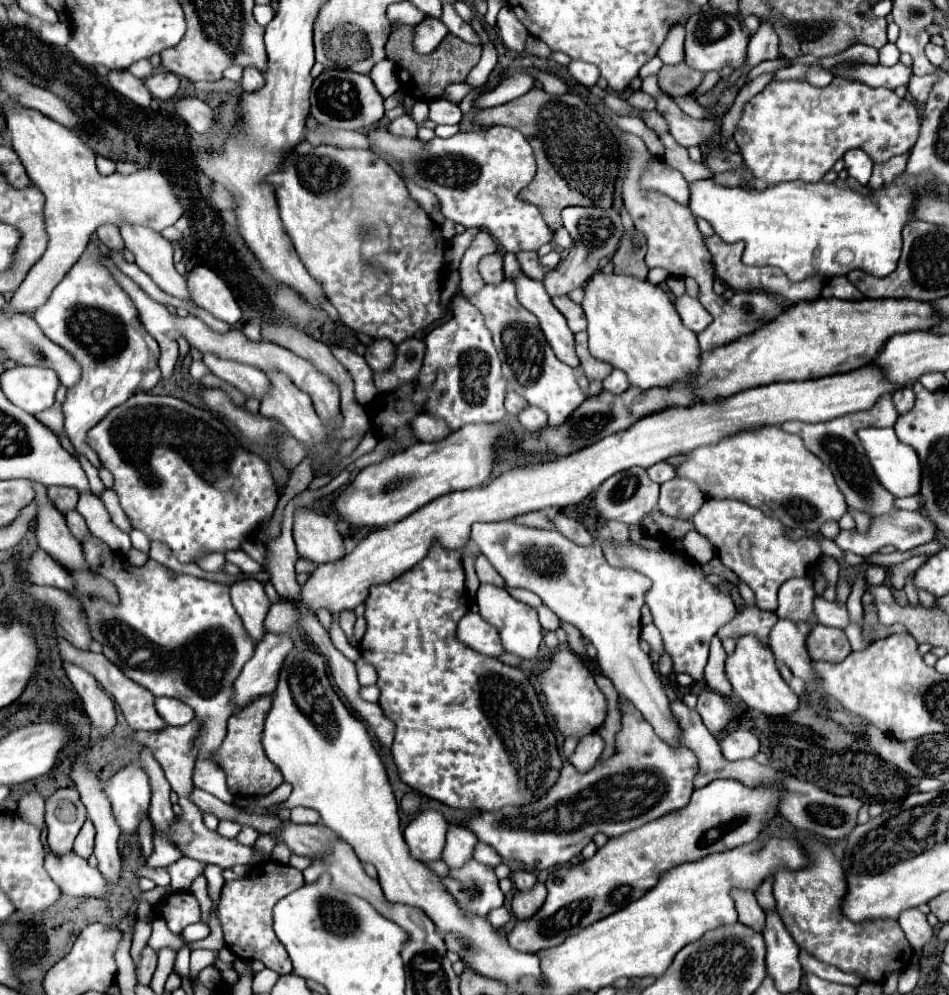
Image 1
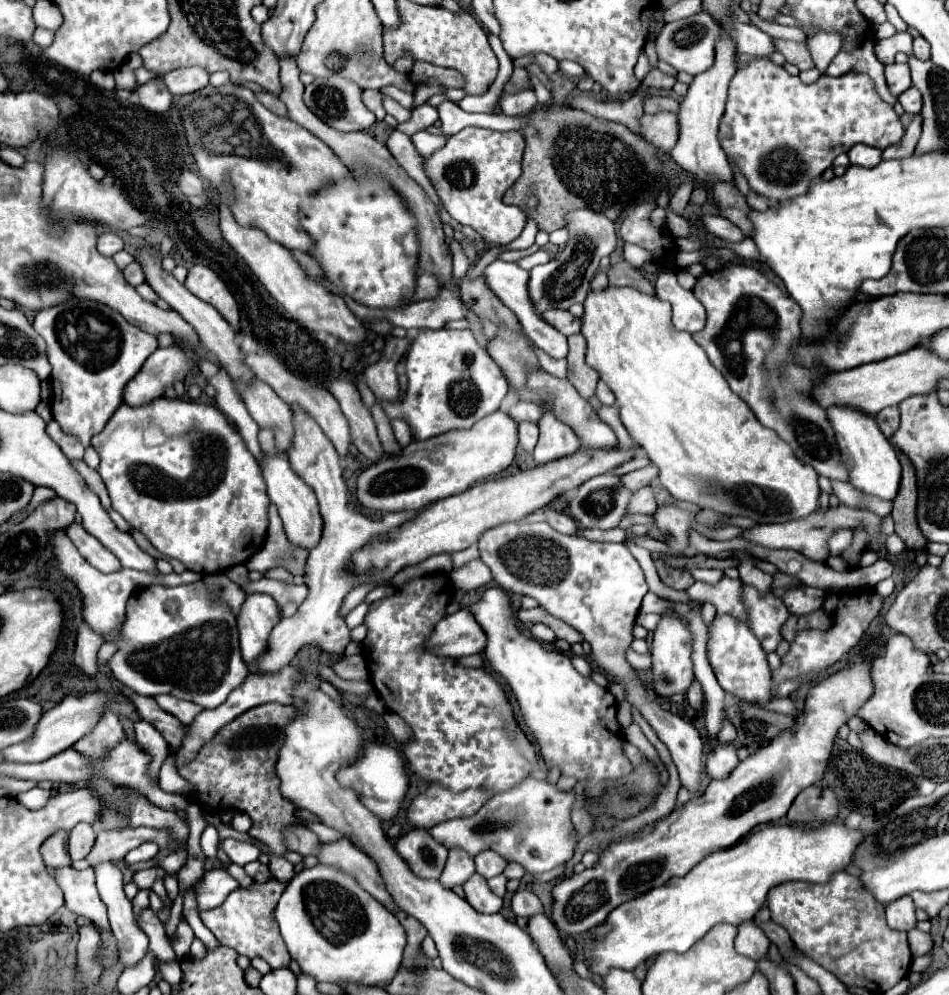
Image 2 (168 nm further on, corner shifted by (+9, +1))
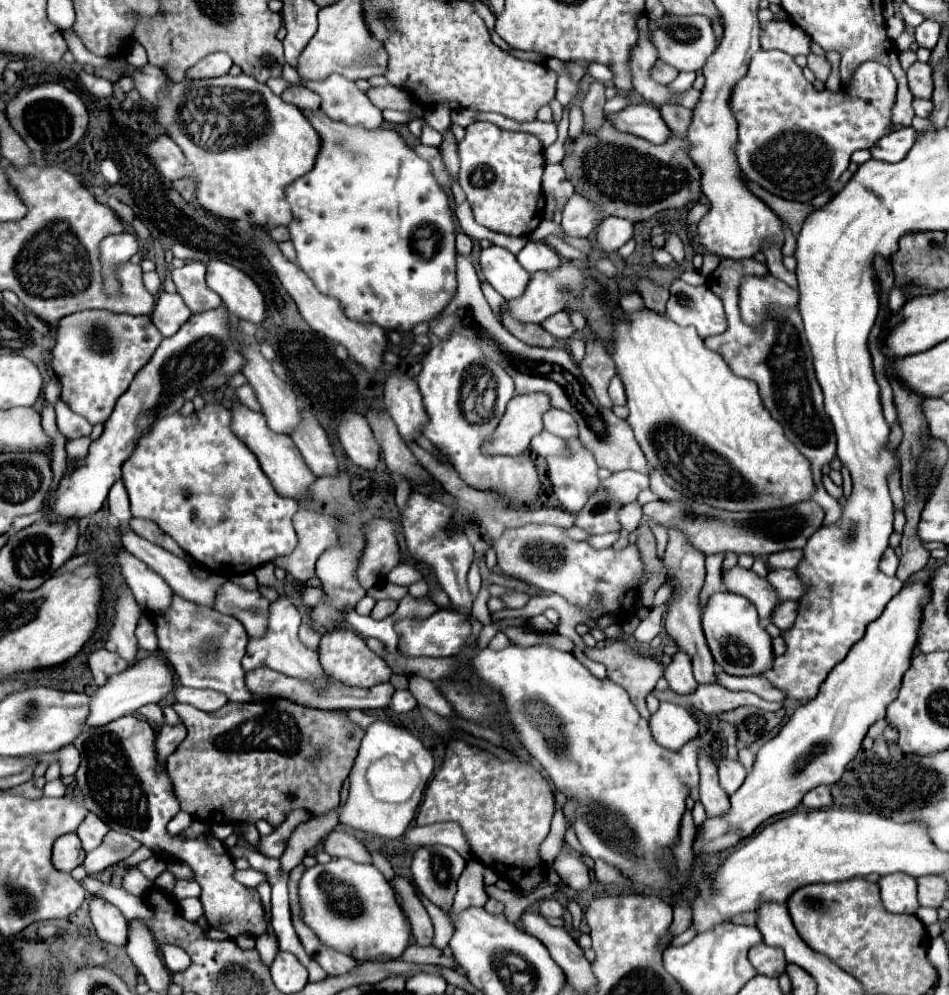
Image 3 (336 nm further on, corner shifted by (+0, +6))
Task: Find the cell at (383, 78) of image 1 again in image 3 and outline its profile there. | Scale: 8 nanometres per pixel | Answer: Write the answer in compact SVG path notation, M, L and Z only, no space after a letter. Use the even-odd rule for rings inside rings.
M423 126L423 134L421 134L421 138L419 138L425 146L435 146L435 148L439 148L441 146L441 140L443 140L443 136L437 132L437 130L433 130L431 126Z

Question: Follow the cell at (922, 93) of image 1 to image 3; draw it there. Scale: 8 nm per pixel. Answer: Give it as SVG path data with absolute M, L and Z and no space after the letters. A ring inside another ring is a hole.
M915 98L913 100L913 110L919 118L927 118L929 112L933 110L933 102L931 100L921 100L921 98Z

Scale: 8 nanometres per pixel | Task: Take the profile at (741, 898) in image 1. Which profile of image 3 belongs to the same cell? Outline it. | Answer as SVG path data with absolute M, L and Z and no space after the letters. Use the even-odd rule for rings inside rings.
M767 944L753 946L749 950L749 960L755 966L757 974L763 974L769 978L779 978L787 966L787 960L785 960L781 948L773 948Z

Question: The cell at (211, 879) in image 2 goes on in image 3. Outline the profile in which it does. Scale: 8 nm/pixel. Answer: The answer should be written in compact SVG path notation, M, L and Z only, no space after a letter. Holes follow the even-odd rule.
M249 868L249 870L237 870L237 872L235 872L235 878L237 878L241 884L249 886L249 888L257 888L261 882L267 882L267 880L265 880L265 872L257 872L257 870L253 870L253 868Z

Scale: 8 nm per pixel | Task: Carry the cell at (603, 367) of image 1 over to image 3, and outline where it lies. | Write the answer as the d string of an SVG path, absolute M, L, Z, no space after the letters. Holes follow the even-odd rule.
M597 340L589 342L585 350L587 350L587 354L579 368L585 376L585 380L589 382L589 386L593 388L599 404L603 408L613 408L613 402L609 400L609 394L607 394L607 386L609 386L611 378L617 374L617 366L613 364L611 356L605 352L601 342L597 342Z

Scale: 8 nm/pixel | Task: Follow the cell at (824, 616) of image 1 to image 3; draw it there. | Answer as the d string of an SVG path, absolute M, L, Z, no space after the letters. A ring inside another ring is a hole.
M769 570L767 580L775 588L779 600L799 600L805 592L803 582L793 570Z

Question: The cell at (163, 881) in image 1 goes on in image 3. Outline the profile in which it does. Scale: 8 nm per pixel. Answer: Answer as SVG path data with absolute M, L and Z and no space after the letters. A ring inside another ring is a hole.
M179 880L175 890L173 890L173 896L177 900L183 900L187 896L199 896L199 894L201 894L201 886L197 882L193 882L193 880Z

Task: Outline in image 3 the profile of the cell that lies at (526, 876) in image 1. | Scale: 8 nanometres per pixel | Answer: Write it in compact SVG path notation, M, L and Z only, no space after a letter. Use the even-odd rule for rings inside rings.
M545 900L545 902L541 902L539 912L541 912L545 918L561 918L563 912L565 912L565 908L563 908L557 900Z

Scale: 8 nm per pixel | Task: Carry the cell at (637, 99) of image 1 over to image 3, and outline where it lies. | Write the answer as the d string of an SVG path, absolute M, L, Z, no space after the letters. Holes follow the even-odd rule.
M663 104L661 106L661 116L663 116L665 124L669 126L669 130L673 134L685 136L693 112L687 110L687 108L683 108L683 106L679 106L679 104Z

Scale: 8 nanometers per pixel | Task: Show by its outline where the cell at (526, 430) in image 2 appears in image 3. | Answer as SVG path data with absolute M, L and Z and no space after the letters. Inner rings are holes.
M545 430L531 440L531 448L539 456L567 456L569 454L567 442Z

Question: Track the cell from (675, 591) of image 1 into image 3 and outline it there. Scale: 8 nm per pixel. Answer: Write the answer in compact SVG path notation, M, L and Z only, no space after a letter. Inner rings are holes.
M677 652L673 656L673 664L665 668L665 678L669 682L669 688L675 690L677 694L689 694L697 690L697 682L693 678L693 668L691 668L691 658L685 652Z

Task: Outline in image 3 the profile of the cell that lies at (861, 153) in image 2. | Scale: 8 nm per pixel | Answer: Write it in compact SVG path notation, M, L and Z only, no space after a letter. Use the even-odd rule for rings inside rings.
M895 128L871 148L871 154L873 158L883 162L899 162L913 148L915 140L917 140L915 128Z

